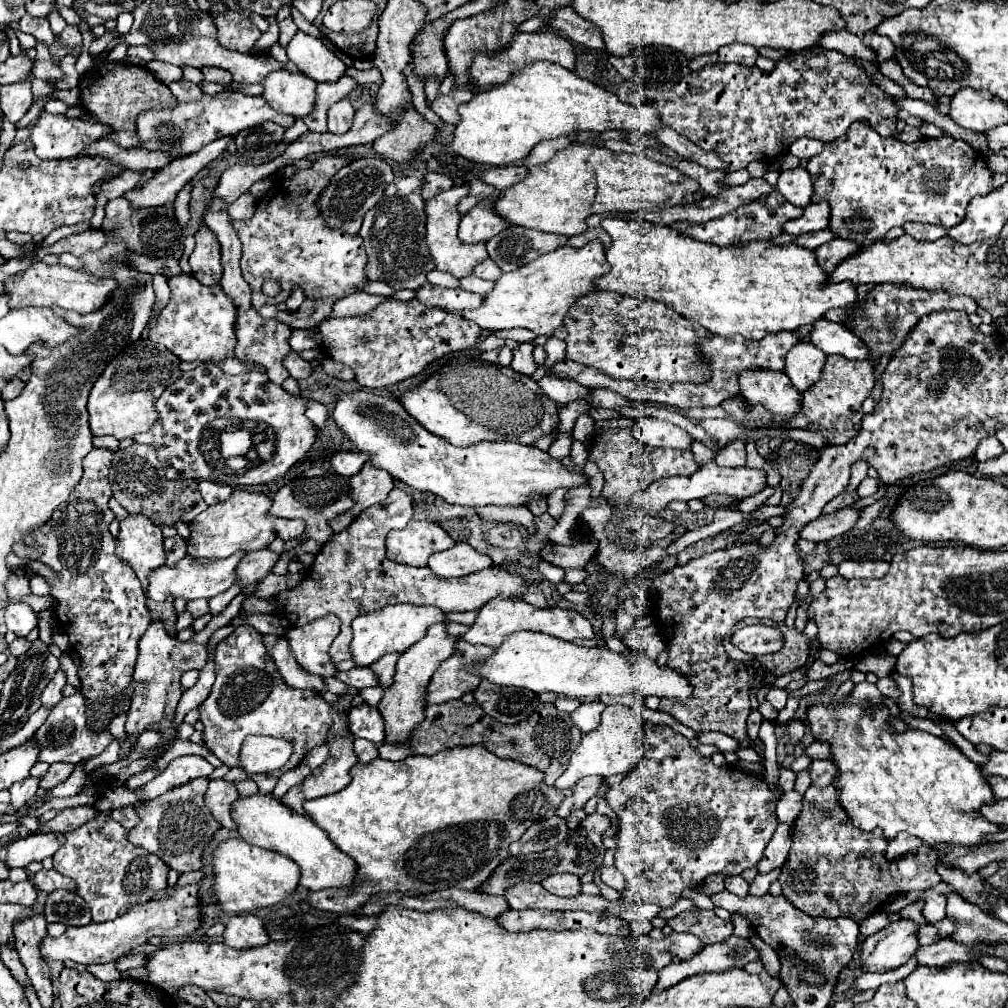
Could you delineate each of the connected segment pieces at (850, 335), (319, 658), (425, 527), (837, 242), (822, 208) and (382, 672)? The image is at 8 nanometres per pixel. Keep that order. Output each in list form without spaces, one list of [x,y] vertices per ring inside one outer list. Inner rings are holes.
[[[825,317],[813,323],[809,343],[813,343],[825,355],[843,355],[847,359],[869,357],[869,349],[853,331],[849,331],[843,323],[833,323]]]
[[[335,615],[313,619],[303,627],[295,627],[287,633],[287,641],[297,663],[311,675],[331,677],[335,667],[329,661],[327,649],[339,633],[339,621]]]
[[[409,521],[405,529],[389,531],[387,557],[397,563],[425,567],[429,555],[453,545],[455,541],[437,523]]]
[[[833,239],[833,241],[829,241],[829,243],[825,243],[825,245],[821,245],[821,247],[815,249],[817,261],[821,263],[821,267],[823,267],[825,273],[833,271],[833,267],[837,263],[841,263],[845,257],[849,257],[849,255],[853,255],[857,251],[859,251],[859,247],[855,243],[841,241],[841,239]]]
[[[821,201],[817,205],[807,205],[801,217],[787,221],[783,225],[783,231],[789,235],[819,231],[819,229],[825,229],[823,225],[827,225],[827,221],[829,221],[829,205],[825,201]]]
[[[391,653],[391,655],[385,655],[385,657],[381,657],[377,663],[371,665],[373,673],[377,675],[377,681],[379,681],[379,687],[381,687],[381,689],[387,689],[387,687],[391,685],[397,659],[399,659],[399,655],[397,655],[397,653]]]

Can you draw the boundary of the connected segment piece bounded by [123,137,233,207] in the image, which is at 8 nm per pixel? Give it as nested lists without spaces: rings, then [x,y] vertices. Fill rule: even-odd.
[[[221,137],[221,139],[205,145],[205,149],[201,149],[197,153],[175,159],[171,165],[155,171],[155,177],[149,179],[141,189],[131,189],[123,197],[129,199],[129,203],[135,207],[137,205],[139,207],[155,207],[155,205],[173,203],[177,193],[199,171],[203,171],[211,161],[215,161],[225,151],[229,141],[233,141],[233,137]]]

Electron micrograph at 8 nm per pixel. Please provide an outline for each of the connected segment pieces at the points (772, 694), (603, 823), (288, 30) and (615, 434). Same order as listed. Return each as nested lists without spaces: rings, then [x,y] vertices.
[[[769,689],[769,693],[767,693],[769,703],[771,703],[771,705],[773,705],[777,711],[785,709],[787,697],[789,697],[789,693],[787,693],[787,691],[783,691],[783,689]]]
[[[597,813],[589,815],[589,817],[581,823],[581,827],[585,827],[585,829],[593,829],[593,831],[597,831],[597,833],[605,833],[605,831],[609,829],[609,825],[611,825],[609,817],[605,817],[605,815],[597,815]]]
[[[291,17],[279,21],[279,29],[281,29],[281,35],[279,35],[279,43],[281,45],[287,45],[291,41],[291,37],[297,33],[297,27],[295,27],[295,23],[293,23]]]
[[[607,429],[595,435],[589,461],[593,461],[603,477],[605,485],[601,495],[607,499],[613,499],[617,503],[629,501],[629,497],[637,491],[647,489],[653,481],[659,477],[671,477],[671,475],[690,475],[698,469],[697,463],[693,459],[692,451],[683,451],[678,449],[667,449],[667,447],[649,447],[641,445],[631,429]]]

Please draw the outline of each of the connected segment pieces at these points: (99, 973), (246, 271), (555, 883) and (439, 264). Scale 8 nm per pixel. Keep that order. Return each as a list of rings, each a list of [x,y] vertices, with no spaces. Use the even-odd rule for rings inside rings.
[[[107,963],[107,965],[87,965],[87,971],[93,973],[95,977],[99,977],[101,981],[115,981],[121,977],[121,973],[115,969],[115,963]]]
[[[321,157],[313,163],[311,169],[299,171],[291,179],[281,179],[281,185],[275,185],[265,197],[259,199],[257,211],[249,221],[231,221],[239,239],[243,243],[241,269],[245,281],[253,291],[253,307],[259,309],[263,303],[279,305],[289,293],[291,285],[297,283],[303,287],[309,299],[319,297],[345,297],[355,287],[363,287],[365,277],[365,247],[359,235],[347,235],[337,229],[325,227],[315,201],[331,177],[349,161],[345,157]],[[267,279],[279,283],[281,291],[275,297],[267,297],[261,287]]]
[[[563,873],[563,875],[553,875],[547,877],[545,881],[541,881],[541,885],[559,897],[575,897],[581,893],[579,887],[579,877],[573,877],[573,873]]]
[[[463,185],[463,187],[451,187],[443,193],[439,193],[437,197],[429,199],[425,203],[425,213],[427,213],[427,223],[425,223],[425,243],[429,247],[429,253],[433,257],[433,263],[435,263],[435,269],[439,271],[447,271],[451,273],[453,277],[467,277],[473,267],[483,261],[487,257],[487,251],[485,251],[485,243],[477,243],[477,245],[465,245],[457,239],[457,225],[461,221],[459,217],[459,211],[457,211],[457,203],[461,197],[465,197],[469,193],[469,187]]]

